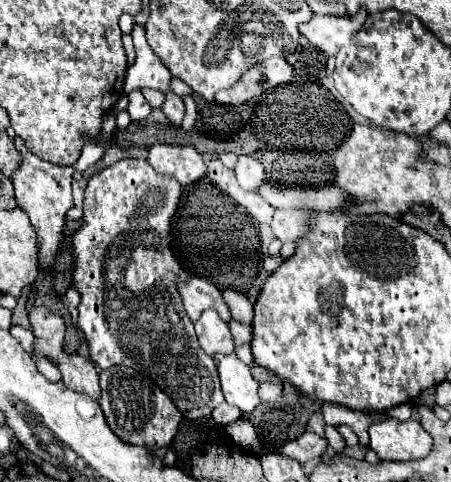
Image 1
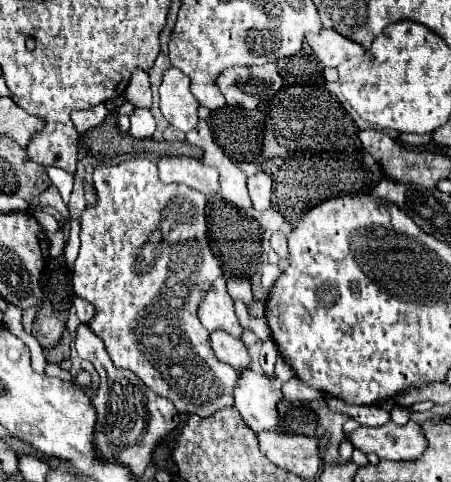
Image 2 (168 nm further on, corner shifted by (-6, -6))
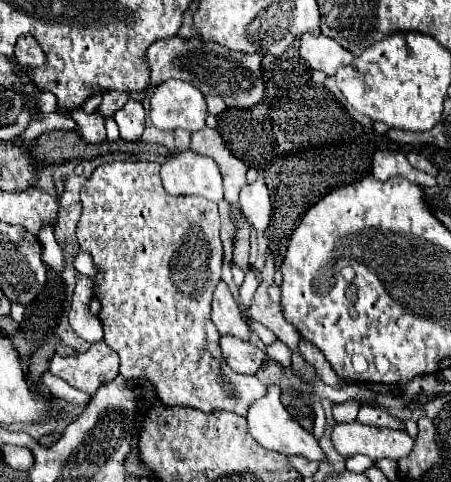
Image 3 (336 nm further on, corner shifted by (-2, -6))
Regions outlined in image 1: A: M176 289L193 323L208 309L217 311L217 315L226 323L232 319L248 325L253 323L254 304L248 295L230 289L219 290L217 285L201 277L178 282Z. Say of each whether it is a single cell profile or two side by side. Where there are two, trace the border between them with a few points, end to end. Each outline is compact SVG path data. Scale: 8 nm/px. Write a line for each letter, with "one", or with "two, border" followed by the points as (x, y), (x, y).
A: two, border (222, 291), (222, 300), (229, 308), (232, 318)

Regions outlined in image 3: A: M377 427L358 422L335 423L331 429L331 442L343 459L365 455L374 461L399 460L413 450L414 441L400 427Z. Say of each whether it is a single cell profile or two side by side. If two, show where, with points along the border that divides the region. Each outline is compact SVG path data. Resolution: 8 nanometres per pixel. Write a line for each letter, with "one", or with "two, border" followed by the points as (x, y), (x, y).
A: one

